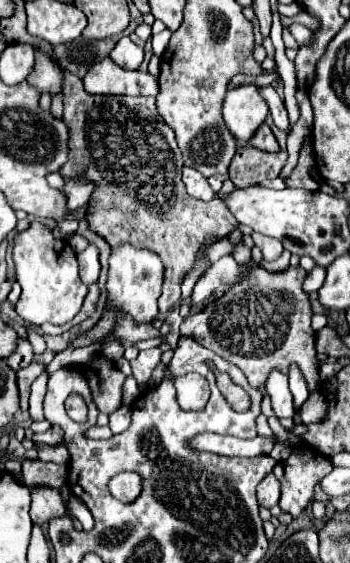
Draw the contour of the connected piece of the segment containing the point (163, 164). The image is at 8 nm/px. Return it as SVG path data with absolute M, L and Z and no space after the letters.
M65 73L63 81L63 121L69 127L69 159L61 167L63 177L85 175L97 183L97 189L91 195L91 207L87 211L87 221L93 231L107 239L111 247L119 243L133 243L137 247L147 247L155 251L163 265L167 267L165 283L158 299L158 306L174 308L181 300L183 275L193 267L195 253L209 237L227 237L239 225L237 219L227 211L227 207L215 197L211 201L199 201L187 195L185 185L181 183L183 159L175 143L173 129L157 113L155 97L105 97L105 95L87 95L83 83L73 73Z

